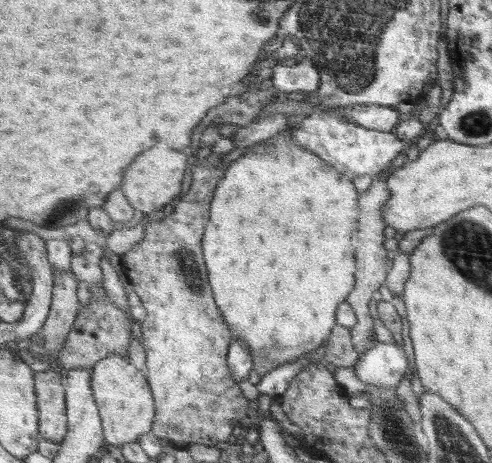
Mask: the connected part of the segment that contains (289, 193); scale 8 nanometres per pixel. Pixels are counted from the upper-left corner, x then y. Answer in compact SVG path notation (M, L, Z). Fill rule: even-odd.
M291 127L279 131L277 135L250 147L245 155L231 163L226 175L218 184L211 201L211 218L205 228L205 238L202 241L202 254L205 256L206 269L210 287L213 289L214 301L221 309L223 321L227 323L233 337L240 338L247 343L249 353L253 357L253 367L256 375L261 379L269 371L277 369L282 364L297 361L315 349L329 337L331 329L335 327L335 311L342 306L345 297L353 290L355 283L355 247L357 247L357 201L359 193L353 180L335 171L323 159L312 155L309 149L295 145L291 139Z

